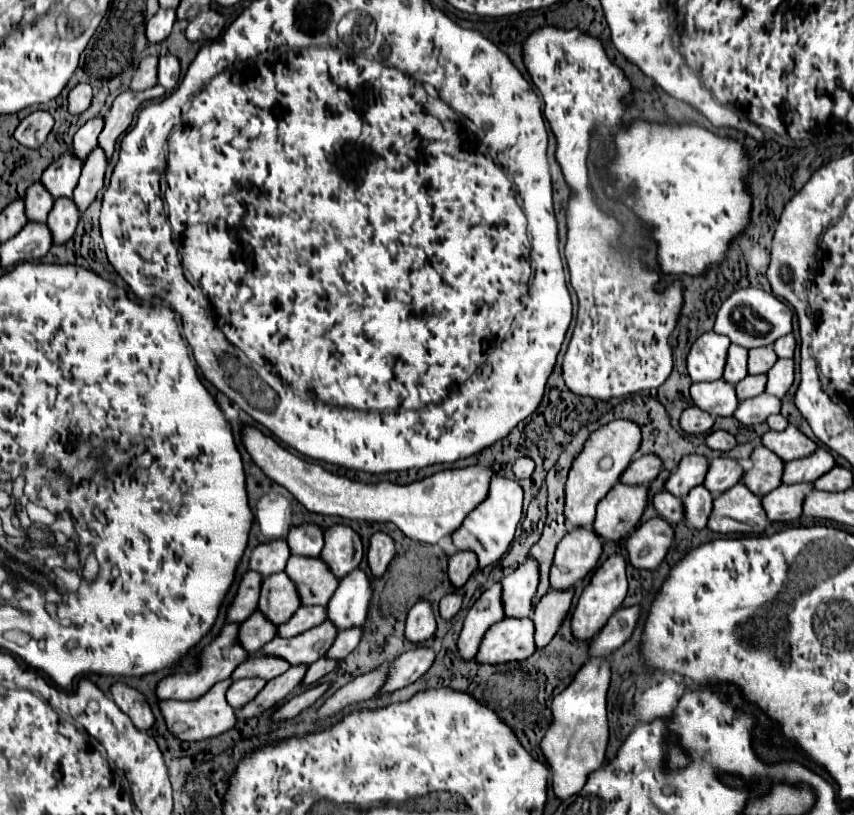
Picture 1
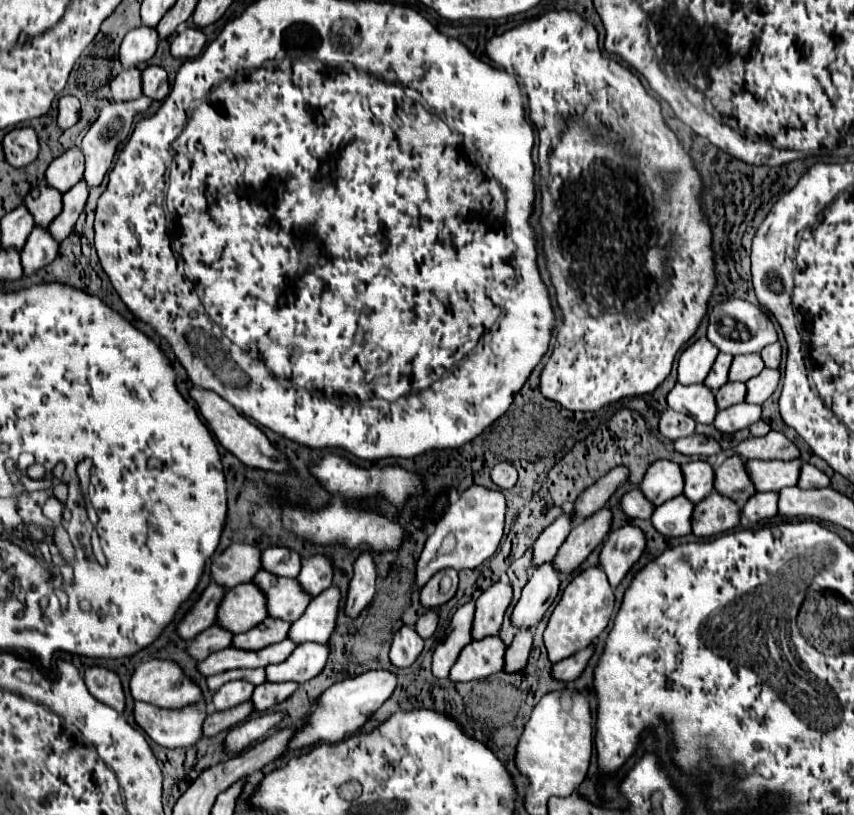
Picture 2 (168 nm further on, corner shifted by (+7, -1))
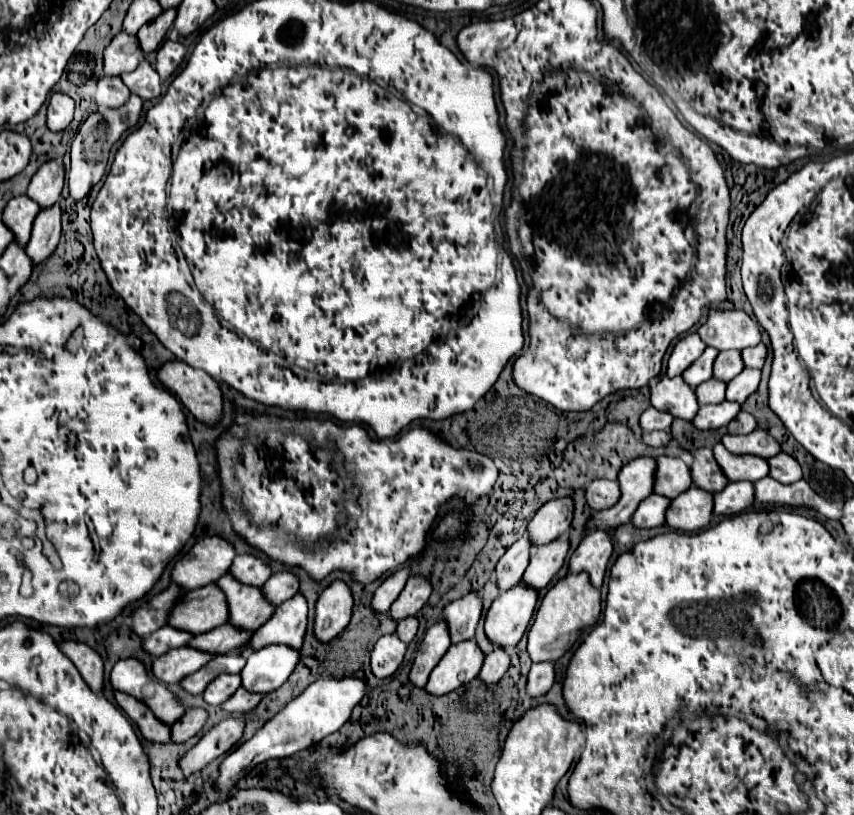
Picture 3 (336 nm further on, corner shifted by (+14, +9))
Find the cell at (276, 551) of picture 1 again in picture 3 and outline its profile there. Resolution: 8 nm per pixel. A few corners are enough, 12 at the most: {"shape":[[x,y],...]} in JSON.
{"shape":[[204,537],[176,561],[170,579],[184,591],[226,573],[234,547]]}

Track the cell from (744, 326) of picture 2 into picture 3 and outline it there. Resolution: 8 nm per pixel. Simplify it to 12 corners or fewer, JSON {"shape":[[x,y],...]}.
{"shape":[[712,309],[698,335],[718,351],[760,343],[744,311]]}

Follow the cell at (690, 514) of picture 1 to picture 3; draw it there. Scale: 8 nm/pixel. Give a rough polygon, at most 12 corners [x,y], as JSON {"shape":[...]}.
{"shape":[[648,495],[634,511],[638,529],[664,525],[670,499]]}

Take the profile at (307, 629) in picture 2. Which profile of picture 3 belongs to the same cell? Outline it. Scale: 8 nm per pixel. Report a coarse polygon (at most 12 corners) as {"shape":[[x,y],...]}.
{"shape":[[298,593],[274,609],[240,655],[274,643],[300,649],[308,623]]}

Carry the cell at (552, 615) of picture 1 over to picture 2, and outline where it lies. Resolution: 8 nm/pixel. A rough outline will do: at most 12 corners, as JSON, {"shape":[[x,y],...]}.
{"shape":[[521,629],[505,653],[505,669],[519,671],[527,665],[533,631]]}

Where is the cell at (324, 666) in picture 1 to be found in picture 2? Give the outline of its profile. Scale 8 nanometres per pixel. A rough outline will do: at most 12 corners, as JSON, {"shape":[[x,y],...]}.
{"shape":[[293,681],[255,687],[253,705],[263,713],[295,693]]}

